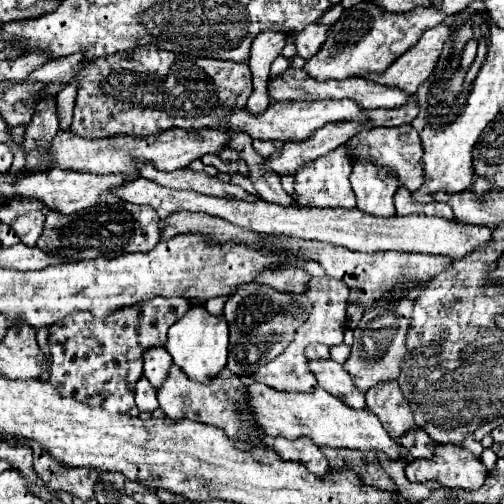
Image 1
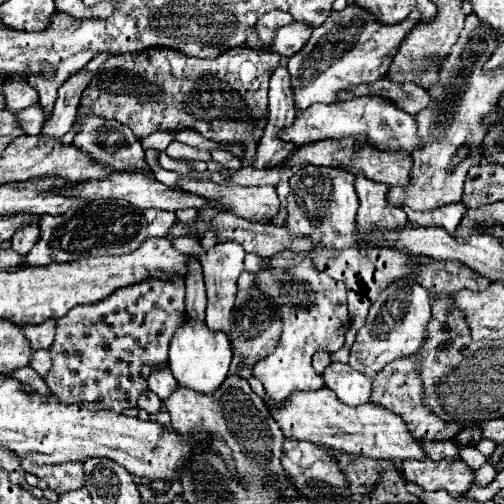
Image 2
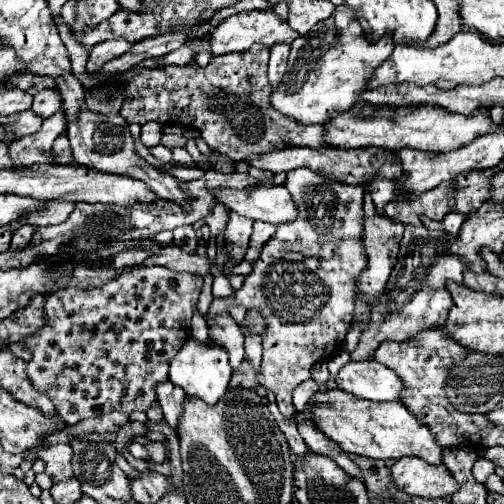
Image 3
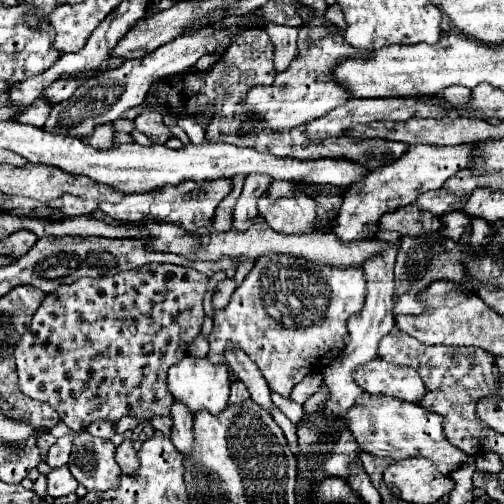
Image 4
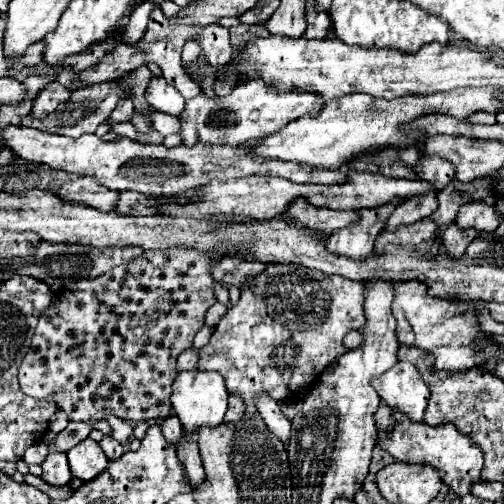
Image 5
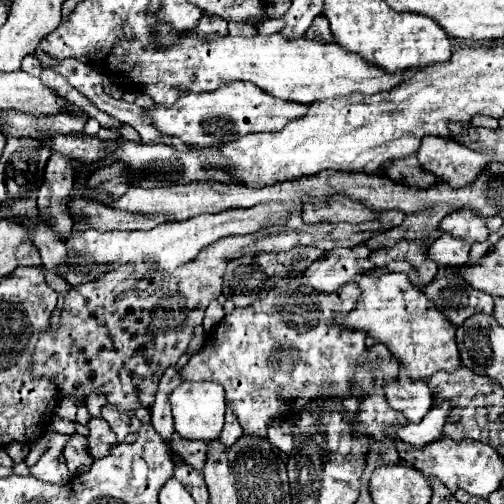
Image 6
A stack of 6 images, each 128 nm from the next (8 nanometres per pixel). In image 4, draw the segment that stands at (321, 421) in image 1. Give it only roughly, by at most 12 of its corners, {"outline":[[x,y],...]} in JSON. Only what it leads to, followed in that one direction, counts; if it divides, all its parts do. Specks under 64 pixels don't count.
{"outline":[[366,394],[344,418],[360,450],[430,458],[444,476],[470,458],[442,416]]}

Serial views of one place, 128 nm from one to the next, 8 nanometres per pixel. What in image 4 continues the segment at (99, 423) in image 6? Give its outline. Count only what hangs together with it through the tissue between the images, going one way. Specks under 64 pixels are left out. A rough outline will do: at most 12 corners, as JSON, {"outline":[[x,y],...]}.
{"outline":[[132,440],[116,448],[114,456],[122,472],[136,470]]}

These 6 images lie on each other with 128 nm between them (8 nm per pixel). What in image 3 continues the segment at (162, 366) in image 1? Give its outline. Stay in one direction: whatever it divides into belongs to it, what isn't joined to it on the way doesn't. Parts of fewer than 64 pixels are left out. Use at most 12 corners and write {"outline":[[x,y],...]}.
{"outline":[[172,382],[156,386],[164,420],[178,428],[184,392]]}

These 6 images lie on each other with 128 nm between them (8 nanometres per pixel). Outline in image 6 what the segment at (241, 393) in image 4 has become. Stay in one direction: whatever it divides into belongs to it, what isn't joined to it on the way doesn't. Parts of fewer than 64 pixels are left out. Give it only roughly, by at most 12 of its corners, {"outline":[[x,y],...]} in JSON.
{"outline":[[226,412],[226,424],[218,440],[232,446],[240,436],[240,428],[234,412]]}

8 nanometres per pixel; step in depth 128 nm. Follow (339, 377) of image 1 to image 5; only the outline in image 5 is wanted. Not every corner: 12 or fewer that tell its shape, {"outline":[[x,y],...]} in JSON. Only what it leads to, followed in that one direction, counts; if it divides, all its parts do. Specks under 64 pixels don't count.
{"outline":[[414,364],[372,380],[390,408],[424,418],[430,390]]}

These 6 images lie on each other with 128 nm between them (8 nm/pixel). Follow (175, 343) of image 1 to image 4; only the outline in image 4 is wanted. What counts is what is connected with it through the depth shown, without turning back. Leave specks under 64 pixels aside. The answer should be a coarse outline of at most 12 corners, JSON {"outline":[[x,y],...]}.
{"outline":[[186,356],[168,370],[192,414],[228,406],[228,366]]}

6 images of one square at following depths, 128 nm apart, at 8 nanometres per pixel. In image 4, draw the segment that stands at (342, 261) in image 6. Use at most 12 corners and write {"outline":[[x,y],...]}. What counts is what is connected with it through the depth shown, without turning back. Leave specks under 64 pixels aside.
{"outline":[[412,146],[352,184],[332,232],[372,240],[384,214],[468,168],[468,148]]}

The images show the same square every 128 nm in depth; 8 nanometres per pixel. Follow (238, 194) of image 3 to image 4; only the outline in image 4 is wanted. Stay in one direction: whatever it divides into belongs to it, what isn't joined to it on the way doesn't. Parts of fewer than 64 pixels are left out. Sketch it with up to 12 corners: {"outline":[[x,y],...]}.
{"outline":[[304,194],[258,204],[276,232],[316,232],[316,202]]}

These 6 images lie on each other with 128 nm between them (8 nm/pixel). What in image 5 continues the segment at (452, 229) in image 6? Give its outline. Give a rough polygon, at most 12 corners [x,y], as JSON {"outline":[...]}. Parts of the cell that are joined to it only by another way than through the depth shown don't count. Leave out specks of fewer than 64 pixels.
{"outline":[[486,202],[464,204],[456,216],[462,230],[494,234],[502,216]]}

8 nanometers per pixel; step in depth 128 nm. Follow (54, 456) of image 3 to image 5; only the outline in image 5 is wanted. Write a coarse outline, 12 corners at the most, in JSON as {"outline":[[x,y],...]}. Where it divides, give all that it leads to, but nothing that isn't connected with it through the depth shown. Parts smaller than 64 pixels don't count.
{"outline":[[70,422],[58,436],[56,446],[68,452],[88,438],[92,426]]}

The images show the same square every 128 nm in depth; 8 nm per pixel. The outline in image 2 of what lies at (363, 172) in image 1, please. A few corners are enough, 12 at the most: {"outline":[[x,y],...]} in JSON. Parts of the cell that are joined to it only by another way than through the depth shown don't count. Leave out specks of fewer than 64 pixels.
{"outline":[[356,176],[360,234],[400,230],[404,210],[388,204],[386,184]]}

